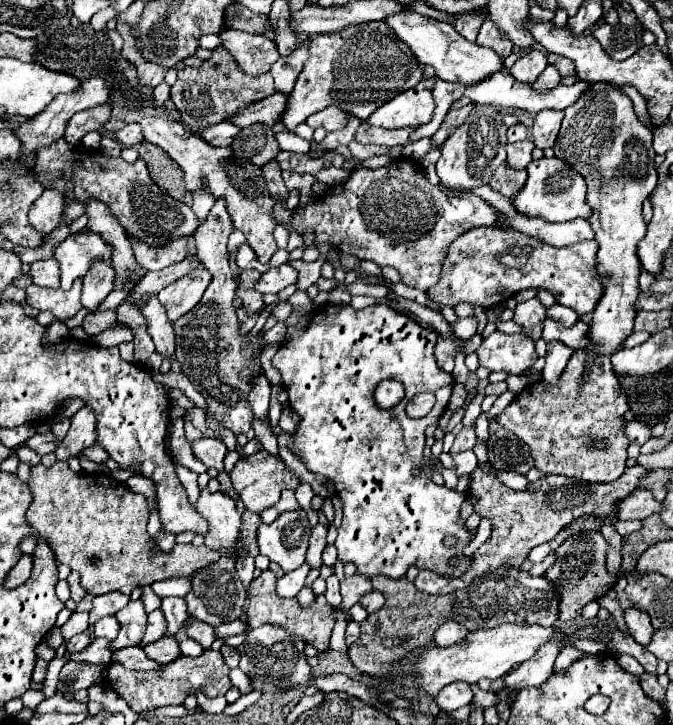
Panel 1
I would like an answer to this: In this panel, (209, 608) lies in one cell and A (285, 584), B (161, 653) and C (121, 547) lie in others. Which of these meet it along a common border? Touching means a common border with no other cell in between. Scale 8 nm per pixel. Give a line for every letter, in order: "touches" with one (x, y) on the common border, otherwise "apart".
A: apart
B: apart
C: touches (212, 563)

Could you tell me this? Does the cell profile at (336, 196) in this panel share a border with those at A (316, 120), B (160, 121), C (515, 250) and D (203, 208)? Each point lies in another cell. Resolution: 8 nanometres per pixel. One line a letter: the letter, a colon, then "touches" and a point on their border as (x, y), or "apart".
A: apart
B: touches (272, 212)
C: touches (450, 246)
D: apart

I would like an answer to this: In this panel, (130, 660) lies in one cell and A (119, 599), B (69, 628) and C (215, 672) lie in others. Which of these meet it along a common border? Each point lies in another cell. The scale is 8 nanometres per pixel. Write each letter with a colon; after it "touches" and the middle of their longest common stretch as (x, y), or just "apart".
A: apart
B: apart
C: touches (136, 670)

